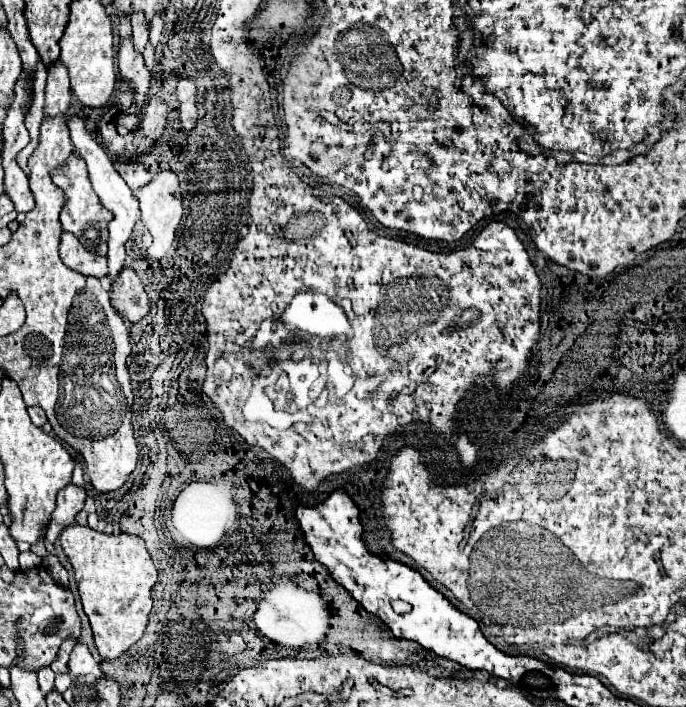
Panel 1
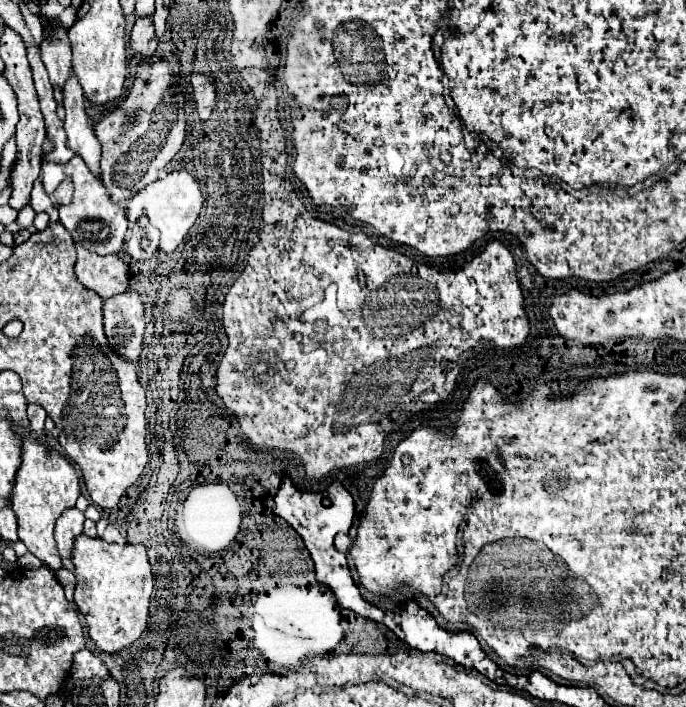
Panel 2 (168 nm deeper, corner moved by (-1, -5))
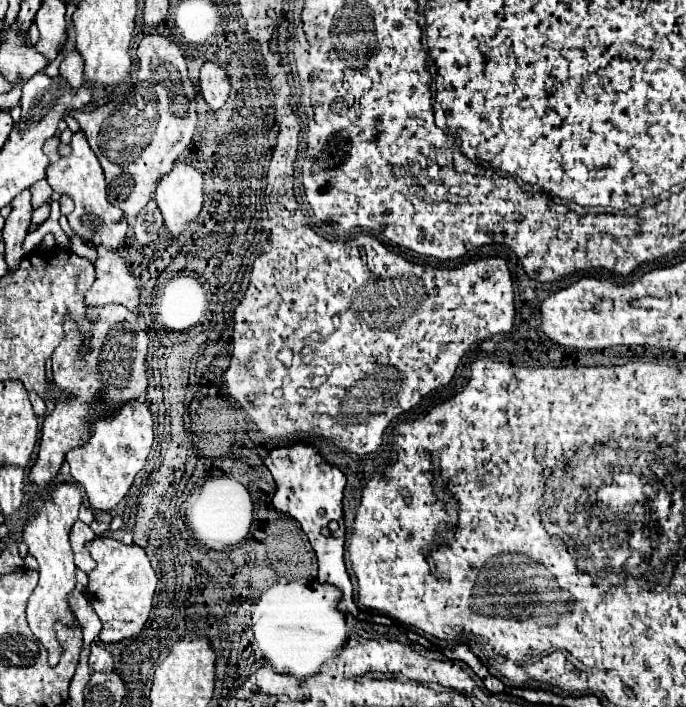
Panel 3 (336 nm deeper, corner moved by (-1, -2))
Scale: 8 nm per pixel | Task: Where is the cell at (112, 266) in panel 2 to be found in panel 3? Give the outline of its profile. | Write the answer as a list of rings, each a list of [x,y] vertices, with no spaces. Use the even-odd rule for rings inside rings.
[[[95,246],[95,250],[97,250],[95,260],[97,280],[85,296],[87,306],[103,306],[115,302],[137,312],[139,288],[137,280],[127,268],[125,258],[115,250],[107,250],[105,246]]]

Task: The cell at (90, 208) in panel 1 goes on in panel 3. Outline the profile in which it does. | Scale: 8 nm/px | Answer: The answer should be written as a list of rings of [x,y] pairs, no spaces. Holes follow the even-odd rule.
[[[83,132],[73,134],[73,140],[71,140],[73,152],[67,158],[57,156],[57,146],[59,146],[57,136],[47,140],[45,146],[43,146],[43,152],[49,158],[47,182],[57,194],[69,194],[73,198],[75,210],[67,216],[71,230],[85,242],[93,242],[95,246],[103,244],[109,250],[117,250],[125,240],[127,222],[123,220],[123,210],[113,206],[107,198],[107,186],[105,186],[101,164],[97,160],[95,152],[89,148],[89,142],[87,142],[85,134]]]

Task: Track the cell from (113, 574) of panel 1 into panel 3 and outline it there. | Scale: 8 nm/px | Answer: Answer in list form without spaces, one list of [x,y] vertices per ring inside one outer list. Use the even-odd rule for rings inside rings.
[[[105,536],[87,542],[87,550],[91,552],[91,558],[97,562],[97,568],[87,574],[89,584],[85,588],[85,598],[103,622],[99,640],[111,644],[139,634],[139,630],[147,622],[153,594],[157,588],[157,574],[145,550],[137,544],[123,544]]]

